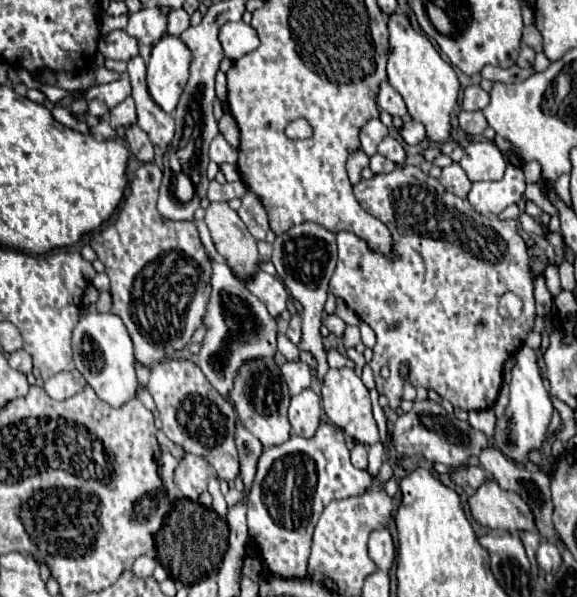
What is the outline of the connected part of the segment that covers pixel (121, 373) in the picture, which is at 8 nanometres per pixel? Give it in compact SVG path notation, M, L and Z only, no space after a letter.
M95 308L81 310L81 318L73 328L73 358L77 370L97 396L113 408L119 408L137 396L137 378L133 368L133 342L123 326L123 320L111 312L97 312Z

